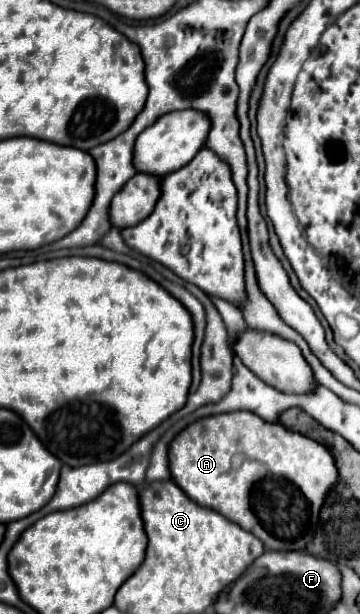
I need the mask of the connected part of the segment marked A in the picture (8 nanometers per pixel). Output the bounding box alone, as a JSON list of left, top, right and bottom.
[169,411,339,551]

